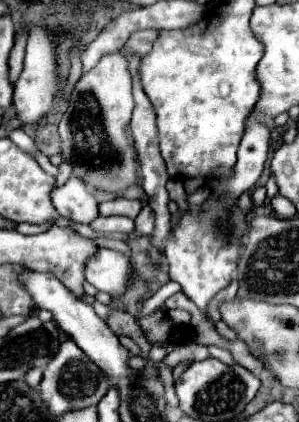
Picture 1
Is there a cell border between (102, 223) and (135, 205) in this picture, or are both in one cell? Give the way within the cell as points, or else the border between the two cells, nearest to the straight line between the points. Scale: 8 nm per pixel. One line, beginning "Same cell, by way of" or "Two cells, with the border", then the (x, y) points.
Two cells, with the border (99, 215), (120, 215), (134, 219)

